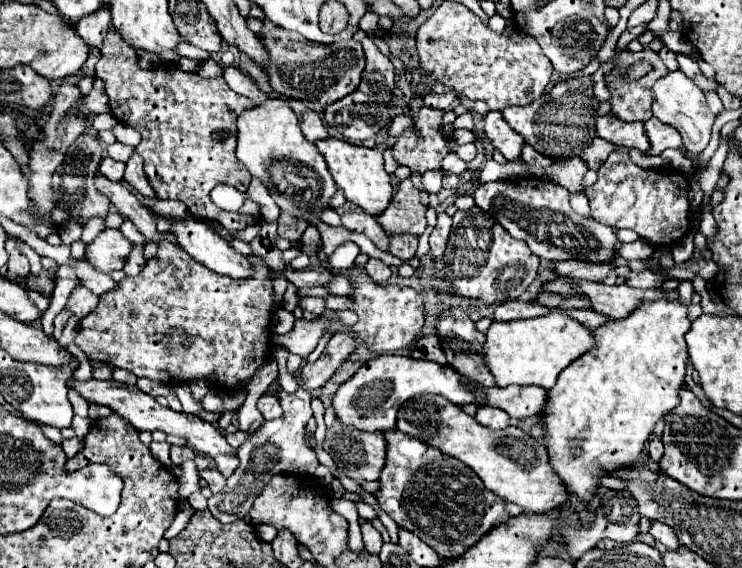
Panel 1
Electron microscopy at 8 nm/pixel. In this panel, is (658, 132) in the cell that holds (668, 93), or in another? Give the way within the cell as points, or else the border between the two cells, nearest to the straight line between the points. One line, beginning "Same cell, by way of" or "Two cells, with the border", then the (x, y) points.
Two cells, with the border (652, 116), (655, 116), (659, 121), (672, 125), (674, 128), (676, 128), (676, 130), (681, 134), (682, 144), (685, 146), (684, 151)

